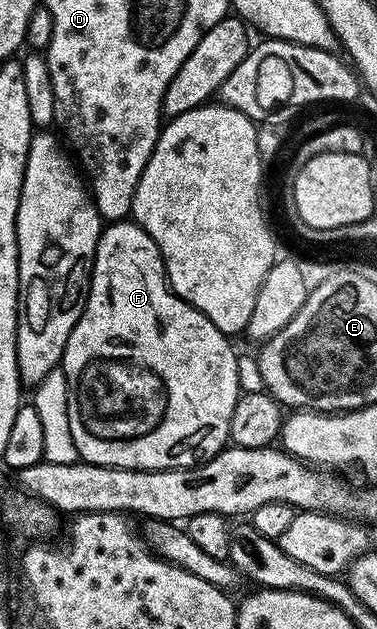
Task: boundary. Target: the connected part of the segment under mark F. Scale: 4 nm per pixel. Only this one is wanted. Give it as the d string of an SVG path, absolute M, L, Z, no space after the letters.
M122 221L106 226L101 232L97 254L91 263L91 282L87 287L85 312L67 341L64 370L69 370L68 382L75 390L69 397L69 416L71 417L71 437L75 437L78 456L91 466L109 467L111 470L131 471L171 471L191 468L220 456L231 443L231 421L235 417L237 402L241 399L241 367L233 352L230 336L224 335L205 315L200 315L194 307L184 303L174 295L165 274L165 261L161 258L155 241L138 223Z

